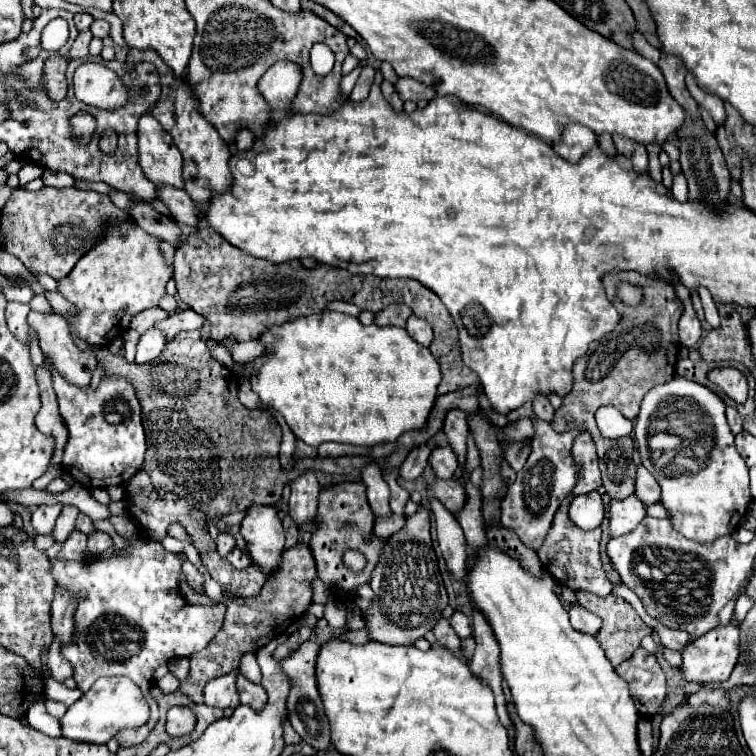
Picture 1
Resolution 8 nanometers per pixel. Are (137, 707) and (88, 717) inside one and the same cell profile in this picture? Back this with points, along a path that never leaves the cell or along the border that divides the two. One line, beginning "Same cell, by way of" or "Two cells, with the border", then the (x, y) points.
Same cell, by way of (112, 704)

